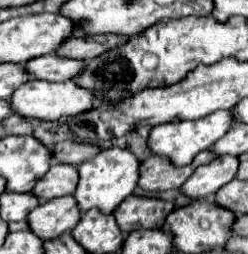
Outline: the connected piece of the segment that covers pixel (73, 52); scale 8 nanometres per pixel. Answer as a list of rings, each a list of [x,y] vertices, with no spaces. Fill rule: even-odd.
[[[73,34],[61,42],[61,46],[57,48],[55,54],[63,56],[63,58],[87,60],[87,58],[101,56],[103,52],[107,52],[107,48],[113,48],[113,46],[119,46],[125,42],[127,42],[127,38],[119,38],[115,34],[95,34],[95,36]]]

